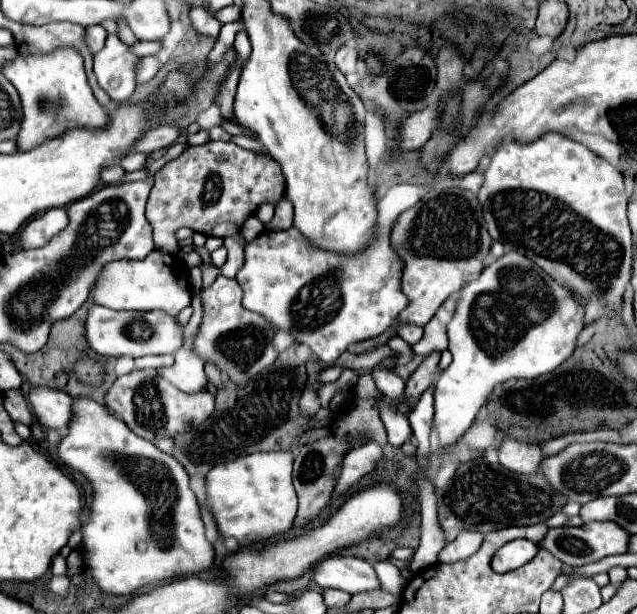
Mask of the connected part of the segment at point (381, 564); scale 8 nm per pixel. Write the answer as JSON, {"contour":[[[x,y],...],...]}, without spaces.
{"contour":[[[385,559],[385,561],[377,561],[375,563],[375,571],[379,575],[383,590],[401,597],[406,581],[399,579],[399,569],[391,561]]]}

